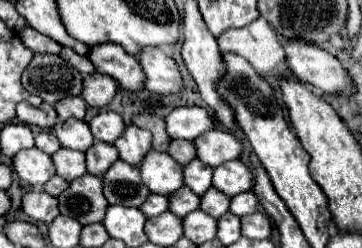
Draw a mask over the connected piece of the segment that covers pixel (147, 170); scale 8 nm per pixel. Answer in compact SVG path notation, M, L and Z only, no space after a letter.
M147 152L139 164L141 180L153 194L171 194L183 186L183 166L167 152Z

